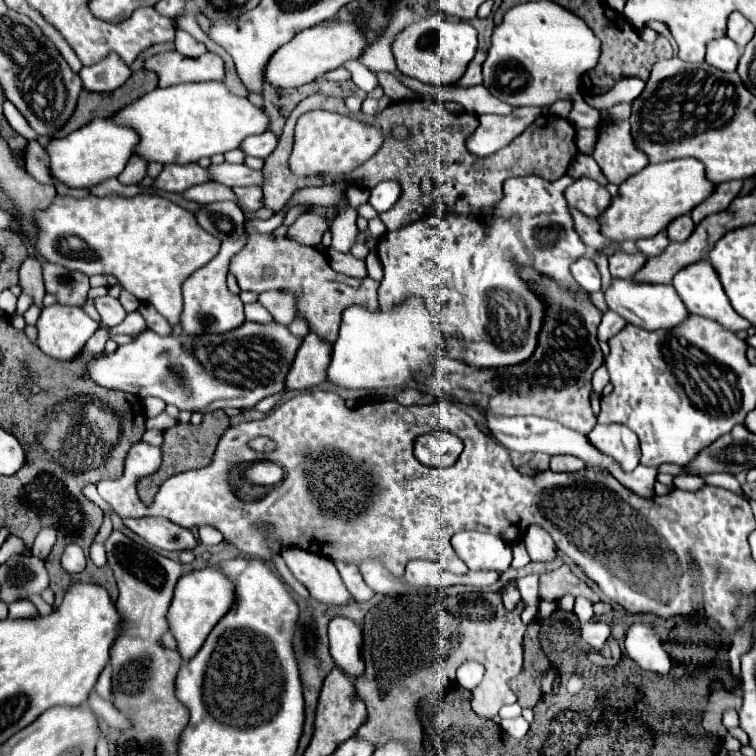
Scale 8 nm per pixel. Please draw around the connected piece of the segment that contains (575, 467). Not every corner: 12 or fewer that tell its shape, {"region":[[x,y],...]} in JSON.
{"region":[[570,455],[552,457],[554,471],[580,471],[586,465]]}

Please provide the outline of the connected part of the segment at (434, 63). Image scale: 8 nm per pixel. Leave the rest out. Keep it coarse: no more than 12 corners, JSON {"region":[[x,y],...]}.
{"region":[[438,13],[392,45],[404,75],[456,83],[474,59],[476,29]]}

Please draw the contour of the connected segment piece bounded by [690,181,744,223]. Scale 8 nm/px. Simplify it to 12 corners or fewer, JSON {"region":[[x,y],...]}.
{"region":[[744,181],[720,183],[712,197],[692,209],[694,223],[728,209]]}

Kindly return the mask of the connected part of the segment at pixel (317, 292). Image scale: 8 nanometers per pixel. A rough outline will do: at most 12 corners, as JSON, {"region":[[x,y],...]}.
{"region":[[250,235],[232,257],[242,291],[288,289],[310,331],[336,341],[342,311],[378,309],[378,281],[326,253]]}

